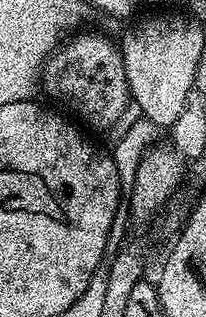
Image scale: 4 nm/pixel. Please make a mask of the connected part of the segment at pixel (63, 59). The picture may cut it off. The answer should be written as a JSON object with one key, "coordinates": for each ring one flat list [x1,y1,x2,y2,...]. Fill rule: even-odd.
{"coordinates":[[83,33,68,37,43,63,41,90,56,98,61,105,68,106,76,119,84,118,89,125,103,130,113,125,126,112,127,106,129,108,132,101,130,88,126,82,120,47,103,34]]}

